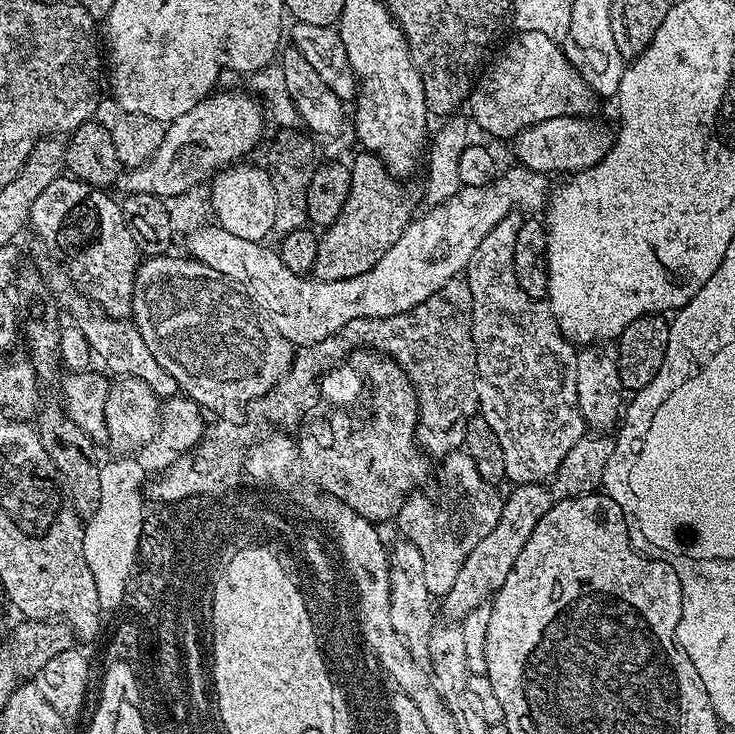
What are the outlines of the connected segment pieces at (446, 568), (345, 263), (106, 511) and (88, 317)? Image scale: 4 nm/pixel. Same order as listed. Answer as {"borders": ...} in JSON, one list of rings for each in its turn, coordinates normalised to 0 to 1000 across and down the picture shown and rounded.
{"borders":[[[[630,613],[612,616],[603,623],[601,632],[604,632],[607,647],[639,649],[642,655],[627,662],[620,683],[611,692],[604,687],[588,687],[586,678],[576,676],[571,668],[562,669],[550,683],[550,688],[544,691],[541,704],[544,719],[550,723],[546,725],[548,734],[569,744],[569,755],[574,755],[574,772],[580,775],[580,804],[582,811],[589,815],[603,815],[612,804],[612,798],[618,798],[618,793],[623,787],[623,777],[629,777],[629,766],[634,766],[634,760],[639,760],[639,749],[645,749],[645,744],[650,744],[650,738],[656,738],[656,733],[661,733],[661,728],[667,728],[667,722],[672,722],[672,717],[678,717],[678,706],[683,700],[686,688],[686,676],[682,672],[675,672],[679,670],[676,661],[661,657],[650,649],[650,635],[645,635],[645,624],[639,624],[635,616]]],[[[494,204],[486,208],[476,218],[479,241],[471,281],[465,281],[465,292],[460,292],[452,307],[439,312],[433,322],[433,346],[424,364],[433,381],[469,381],[498,373],[498,368],[507,365],[525,341],[531,341],[531,335],[547,324],[552,308],[563,298],[555,262],[544,252],[548,249],[528,236],[522,222],[509,208]]],[[[169,621],[165,627],[143,625],[136,635],[136,683],[133,695],[118,704],[114,714],[114,753],[117,771],[122,771],[122,782],[128,782],[128,798],[133,798],[133,820],[137,830],[158,828],[176,811],[169,798],[170,785],[180,767],[180,752],[184,752],[185,689],[192,684],[193,661],[197,653],[196,638],[185,627]]],[[[67,369],[64,372],[65,394],[71,396],[71,402],[79,410],[83,421],[91,422],[94,420],[103,429],[103,436],[109,440],[106,452],[117,458],[127,481],[135,489],[136,485],[141,489],[143,499],[148,501],[146,505],[158,515],[199,520],[199,526],[204,526],[204,531],[210,531],[210,537],[215,542],[241,538],[242,530],[237,515],[230,507],[220,504],[220,499],[215,499],[215,493],[210,493],[210,482],[204,482],[199,466],[193,466],[193,455],[185,448],[178,435],[158,436],[154,431],[143,431],[124,413],[116,411],[110,399],[101,391],[99,383],[86,369],[83,371],[69,372]]]]}

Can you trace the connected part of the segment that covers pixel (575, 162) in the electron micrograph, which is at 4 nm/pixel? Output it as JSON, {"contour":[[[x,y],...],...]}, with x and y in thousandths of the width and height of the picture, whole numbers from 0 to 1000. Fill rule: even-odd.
{"contour":[[[761,158],[747,163],[732,163],[712,174],[699,188],[702,213],[709,225],[722,234],[777,237],[792,229],[805,229],[833,203],[834,170],[820,169],[812,161],[793,158]]]}

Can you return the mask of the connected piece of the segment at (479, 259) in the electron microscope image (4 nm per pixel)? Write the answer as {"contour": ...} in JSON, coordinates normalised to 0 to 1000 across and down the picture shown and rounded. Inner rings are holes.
{"contour":[[[706,287],[693,289],[691,294],[678,302],[678,308],[672,308],[672,313],[667,313],[667,319],[661,319],[661,324],[656,324],[650,341],[645,341],[634,366],[634,380],[639,390],[639,406],[642,407],[642,459],[648,473],[648,530],[653,538],[650,561],[652,565],[661,569],[661,575],[667,575],[672,591],[678,591],[678,602],[683,602],[683,619],[688,619],[688,650],[693,655],[697,654],[698,661],[733,659],[750,655],[759,635],[765,632],[765,624],[770,624],[770,619],[776,619],[781,602],[786,602],[786,597],[792,597],[797,587],[797,579],[789,567],[789,554],[786,553],[785,470],[780,469],[777,463],[771,463],[765,455],[744,407],[721,406],[721,401],[716,401],[716,395],[710,395],[705,390],[705,379],[699,379],[699,328],[705,326],[709,304],[710,294]]]}

